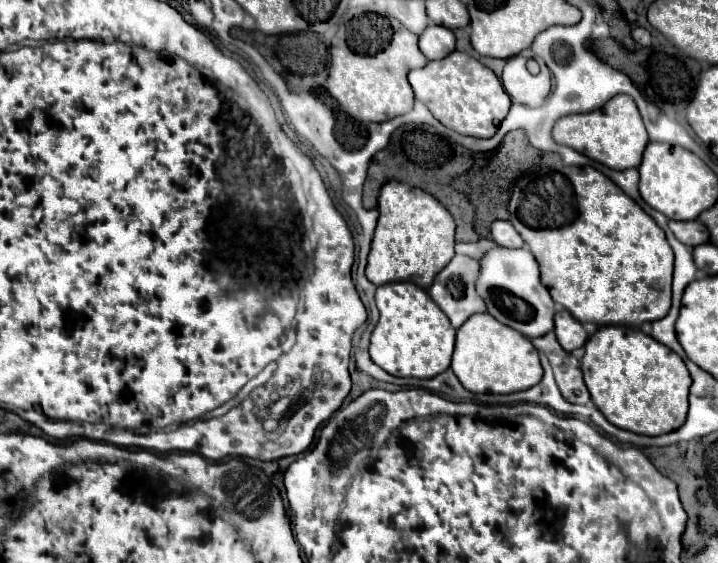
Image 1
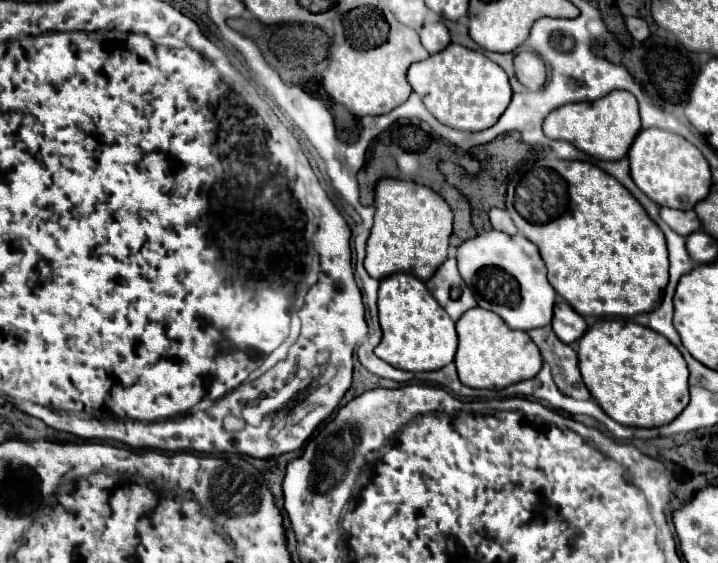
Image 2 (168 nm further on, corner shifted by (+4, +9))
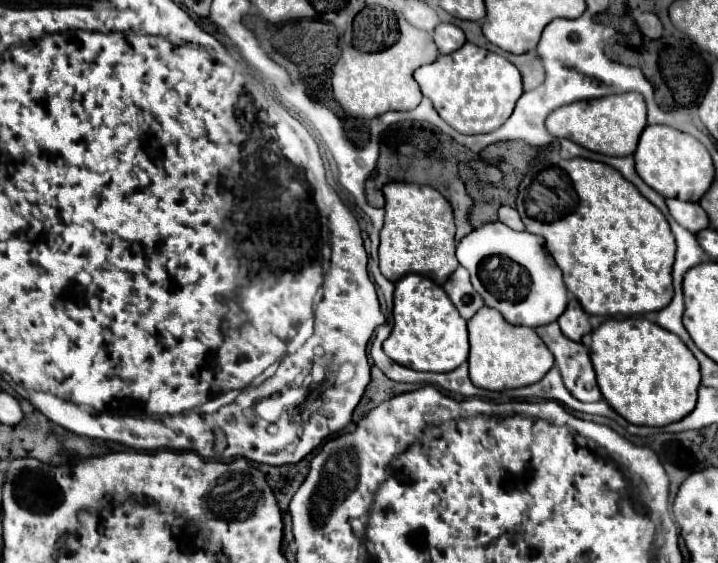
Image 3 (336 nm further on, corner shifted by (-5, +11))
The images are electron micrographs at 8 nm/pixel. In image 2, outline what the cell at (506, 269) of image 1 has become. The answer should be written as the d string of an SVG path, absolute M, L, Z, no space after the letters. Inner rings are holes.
M487 231L461 243L457 247L457 259L461 277L473 291L477 305L497 313L511 329L531 331L551 323L557 293L549 285L545 263L529 239Z

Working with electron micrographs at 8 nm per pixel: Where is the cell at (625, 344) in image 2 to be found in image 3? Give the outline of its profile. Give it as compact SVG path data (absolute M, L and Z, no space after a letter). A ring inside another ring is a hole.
M644 317L606 319L592 331L590 359L604 399L634 425L664 427L692 413L696 405L700 385L696 357L674 333Z

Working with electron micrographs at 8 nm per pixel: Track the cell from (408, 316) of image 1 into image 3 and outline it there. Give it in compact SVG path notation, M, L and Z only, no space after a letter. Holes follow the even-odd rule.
M406 275L394 291L394 329L384 341L388 357L414 371L452 371L468 359L468 329L446 291L424 275Z

